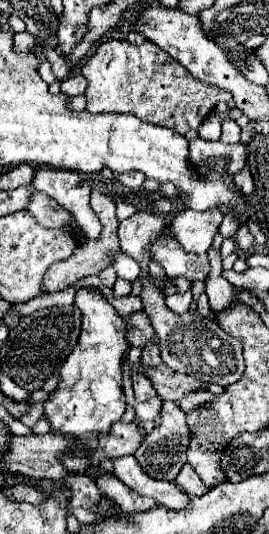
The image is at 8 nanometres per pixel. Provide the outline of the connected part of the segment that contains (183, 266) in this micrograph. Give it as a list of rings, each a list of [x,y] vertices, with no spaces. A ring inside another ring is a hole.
[[[160,235],[152,245],[152,259],[156,259],[168,277],[186,277],[190,281],[204,281],[210,271],[208,255],[192,255],[180,247],[176,239]]]

